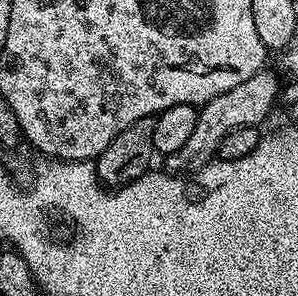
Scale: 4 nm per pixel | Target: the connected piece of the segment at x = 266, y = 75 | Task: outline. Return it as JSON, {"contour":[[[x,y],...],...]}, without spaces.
{"contour":[[[263,68],[258,70],[255,76],[244,80],[244,83],[203,103],[198,112],[195,131],[188,136],[188,141],[183,148],[167,155],[165,167],[173,173],[180,174],[193,172],[206,166],[217,157],[225,135],[236,128],[263,125],[262,122],[271,112],[275,102],[277,104],[279,101],[281,91],[282,83],[280,84],[277,76],[270,71],[270,68]]]}

